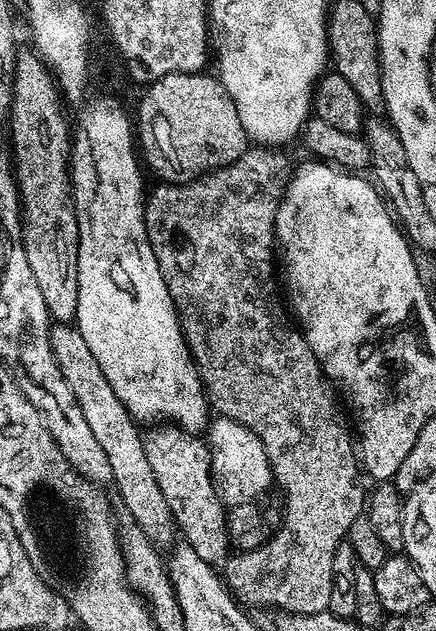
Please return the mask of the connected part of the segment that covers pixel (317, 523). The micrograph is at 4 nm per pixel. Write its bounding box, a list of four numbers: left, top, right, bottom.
[144,147,366,613]

